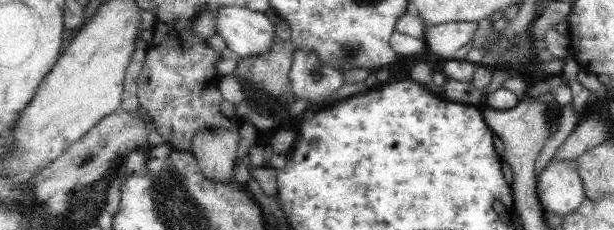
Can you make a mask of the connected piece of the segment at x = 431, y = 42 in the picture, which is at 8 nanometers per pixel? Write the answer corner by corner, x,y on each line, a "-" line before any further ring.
447,22
428,25
423,41
431,53
453,59
455,52
469,43
474,28
474,22

